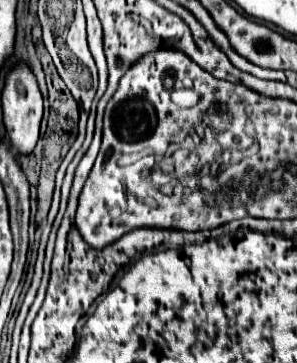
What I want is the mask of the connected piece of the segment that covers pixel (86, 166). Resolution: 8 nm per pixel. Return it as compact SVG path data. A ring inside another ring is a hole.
M97 129L97 133L95 133L95 137L93 137L93 143L91 143L89 151L85 153L85 157L81 159L81 163L79 163L79 167L77 167L75 179L87 179L87 175L89 175L93 163L95 163L95 157L97 157L97 153L99 153L99 147L101 147L101 135L103 135L103 133Z

